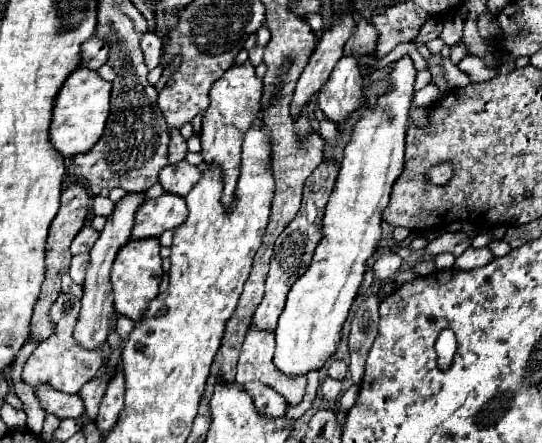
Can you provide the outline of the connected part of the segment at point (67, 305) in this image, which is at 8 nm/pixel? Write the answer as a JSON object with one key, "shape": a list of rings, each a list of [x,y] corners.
{"shape":[[[60,294],[58,296],[58,300],[52,304],[52,310],[50,310],[52,318],[56,320],[56,330],[50,338],[40,342],[40,346],[26,360],[24,372],[22,372],[24,382],[28,382],[30,386],[38,386],[38,384],[46,382],[46,384],[50,384],[52,388],[56,388],[60,392],[76,394],[76,392],[80,392],[80,388],[88,380],[92,380],[98,374],[98,370],[102,366],[102,364],[98,364],[100,356],[76,346],[76,342],[72,340],[72,328],[74,328],[74,322],[78,318],[78,312],[80,312],[80,300],[78,298],[74,298],[70,294]]]}

